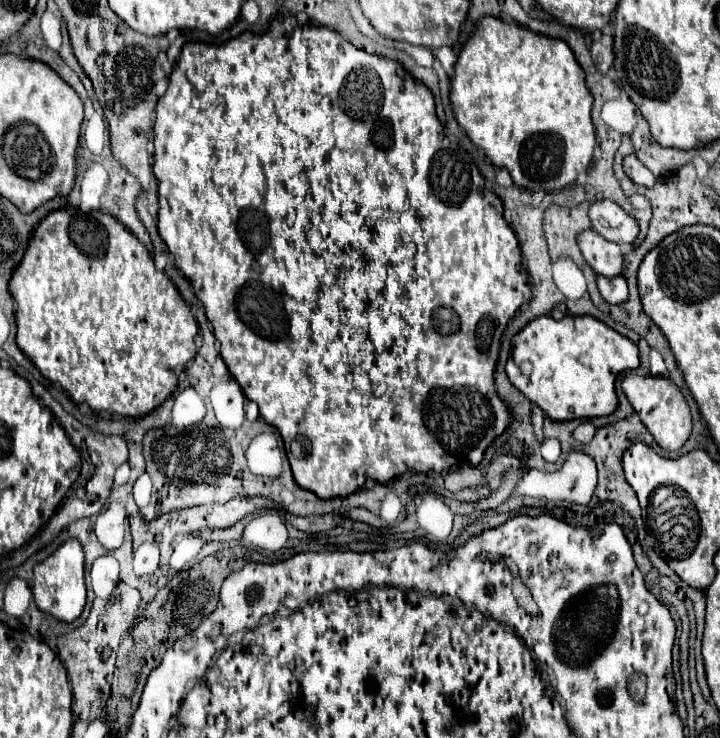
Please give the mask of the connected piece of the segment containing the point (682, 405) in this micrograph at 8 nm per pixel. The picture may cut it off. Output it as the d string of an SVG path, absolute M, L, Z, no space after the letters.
M625 376L621 380L621 388L639 414L641 422L647 426L655 442L665 450L679 450L691 436L691 412L681 394L681 390L669 378L655 378L655 376Z

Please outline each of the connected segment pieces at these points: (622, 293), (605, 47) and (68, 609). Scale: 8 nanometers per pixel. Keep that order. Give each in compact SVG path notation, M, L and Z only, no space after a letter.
M597 276L597 284L599 284L599 292L601 292L603 300L609 304L623 304L629 296L627 282L623 280L623 276L615 276L615 278Z
M603 34L599 42L593 42L591 46L591 56L595 66L599 68L599 72L607 72L609 66L613 64L613 36L611 34Z
M67 540L63 546L59 546L51 556L47 556L43 562L35 566L31 592L37 608L43 614L53 616L59 622L73 622L79 618L85 606L85 576L83 576L83 548L79 540Z

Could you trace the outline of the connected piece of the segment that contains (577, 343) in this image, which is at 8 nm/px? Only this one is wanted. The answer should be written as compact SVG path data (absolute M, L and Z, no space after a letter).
M539 316L513 338L513 360L517 366L525 360L533 362L533 372L529 376L509 376L511 382L551 420L563 422L613 414L619 406L615 378L619 372L639 366L639 348L629 338L621 336L593 316L563 316L561 320L555 320L553 316Z

